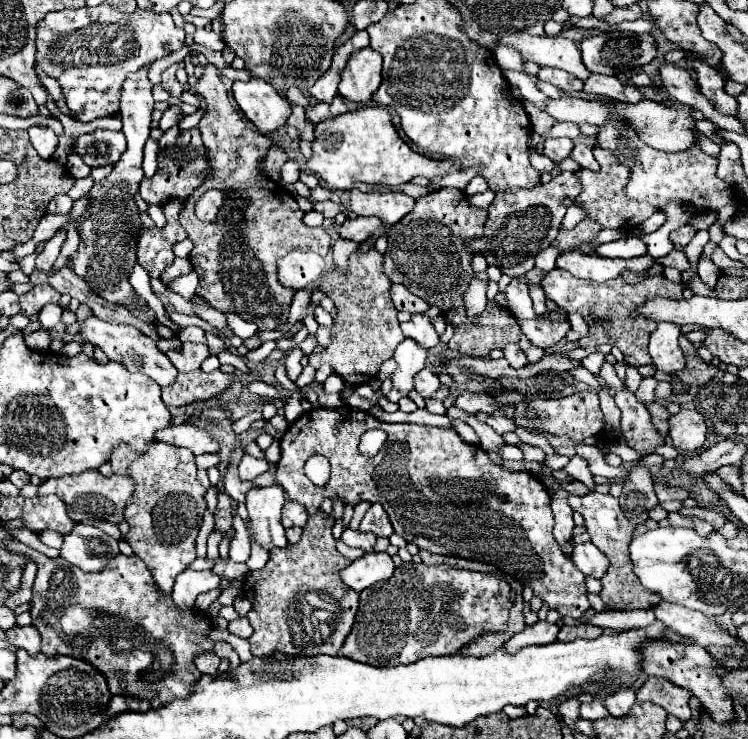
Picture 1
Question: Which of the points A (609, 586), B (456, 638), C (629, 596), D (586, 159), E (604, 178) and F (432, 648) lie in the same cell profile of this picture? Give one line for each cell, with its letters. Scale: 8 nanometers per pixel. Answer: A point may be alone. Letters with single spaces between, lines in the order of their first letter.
A C
B F
D
E

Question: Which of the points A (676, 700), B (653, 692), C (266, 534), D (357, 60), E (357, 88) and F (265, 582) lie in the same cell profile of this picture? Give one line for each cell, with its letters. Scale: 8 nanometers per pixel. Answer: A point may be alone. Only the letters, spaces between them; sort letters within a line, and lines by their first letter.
A B
C
D E
F

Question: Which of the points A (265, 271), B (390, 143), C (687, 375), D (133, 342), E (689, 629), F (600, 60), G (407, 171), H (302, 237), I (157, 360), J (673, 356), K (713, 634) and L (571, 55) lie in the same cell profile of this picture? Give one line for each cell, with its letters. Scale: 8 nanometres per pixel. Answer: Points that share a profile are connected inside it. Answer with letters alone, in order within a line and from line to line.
A H
B G
C
D I
E K
F
J
L

